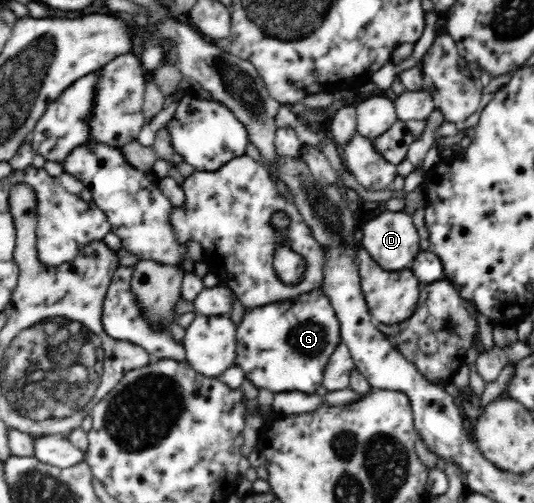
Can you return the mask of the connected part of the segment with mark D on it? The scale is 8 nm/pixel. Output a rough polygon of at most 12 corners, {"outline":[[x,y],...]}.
{"outline":[[405,210],[362,224],[359,247],[381,268],[409,269],[419,234]]}

